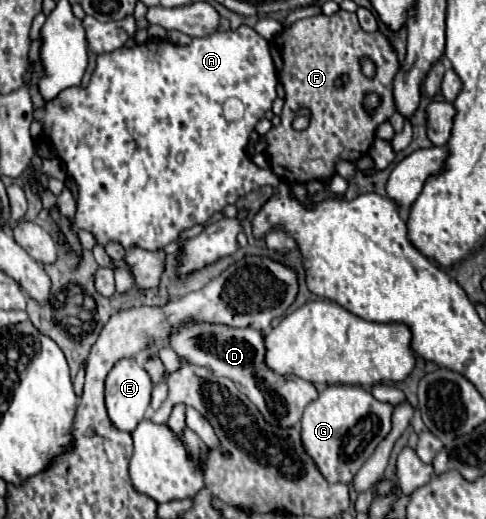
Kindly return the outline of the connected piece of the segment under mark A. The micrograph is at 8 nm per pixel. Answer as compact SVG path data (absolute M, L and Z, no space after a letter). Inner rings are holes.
M241 26L237 30L229 30L229 32L215 32L207 38L193 38L191 44L187 46L175 46L167 40L147 40L141 46L131 46L131 48L117 48L113 52L105 52L105 54L97 54L95 60L95 72L91 74L89 86L81 88L81 86L73 86L63 90L55 100L51 102L43 102L41 96L35 90L35 82L41 74L41 66L35 66L33 72L33 80L31 80L31 96L33 96L33 104L35 104L35 118L39 118L43 122L43 132L51 138L57 156L65 162L68 175L77 182L79 186L79 196L77 196L77 214L75 214L75 226L89 230L97 244L107 246L109 242L117 242L123 248L131 248L131 246L139 246L143 250L161 250L167 244L175 242L177 236L197 224L205 224L215 212L221 212L227 204L235 204L241 196L245 196L247 192L271 184L273 188L279 186L279 178L271 172L271 170L263 170L257 168L253 162L249 162L245 148L249 142L249 134L253 132L255 124L263 118L263 114L267 110L271 110L273 100L277 98L277 76L275 76L275 68L271 62L271 54L269 54L269 44L265 38L261 38L253 28L249 26ZM227 98L239 98L239 108L231 110L231 116L223 116L223 104Z

